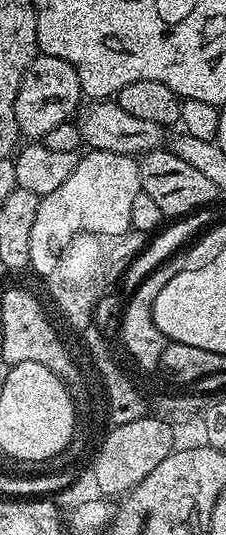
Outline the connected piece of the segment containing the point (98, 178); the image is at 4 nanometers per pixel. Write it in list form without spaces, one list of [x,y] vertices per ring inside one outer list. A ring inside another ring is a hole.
[[[90,150],[85,154],[65,182],[38,201],[36,223],[32,225],[31,269],[50,268],[50,244],[58,252],[58,244],[66,244],[78,228],[94,228],[94,232],[122,232],[122,228],[131,228],[132,201],[142,191],[139,161],[111,152]]]

